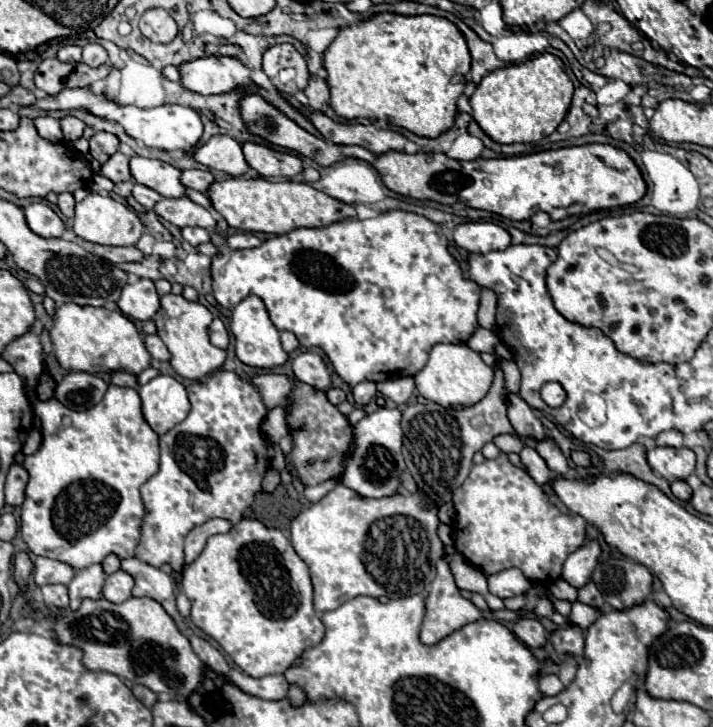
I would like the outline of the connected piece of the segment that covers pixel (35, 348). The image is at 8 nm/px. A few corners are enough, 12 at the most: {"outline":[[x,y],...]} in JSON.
{"outline":[[35,333],[13,339],[1,353],[35,391],[43,349]]}

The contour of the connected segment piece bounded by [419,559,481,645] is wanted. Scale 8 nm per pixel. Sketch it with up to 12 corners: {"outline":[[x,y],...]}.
{"outline":[[439,559],[419,633],[435,645],[481,611],[459,595],[449,563]]}

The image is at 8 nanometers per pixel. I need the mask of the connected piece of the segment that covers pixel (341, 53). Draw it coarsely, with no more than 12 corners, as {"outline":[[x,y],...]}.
{"outline":[[377,13],[323,53],[329,105],[451,129],[471,55],[435,15]]}

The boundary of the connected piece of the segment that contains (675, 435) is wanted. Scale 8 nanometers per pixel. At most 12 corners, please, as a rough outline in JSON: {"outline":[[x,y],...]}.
{"outline":[[663,431],[655,439],[657,447],[683,447],[679,431]]}

